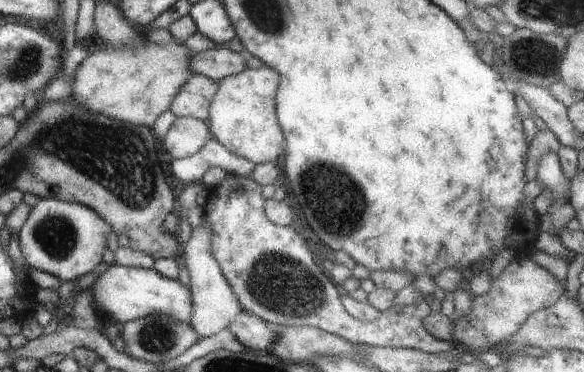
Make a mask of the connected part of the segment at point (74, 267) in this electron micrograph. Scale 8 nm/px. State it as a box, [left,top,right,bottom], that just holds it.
[18,198,111,282]

